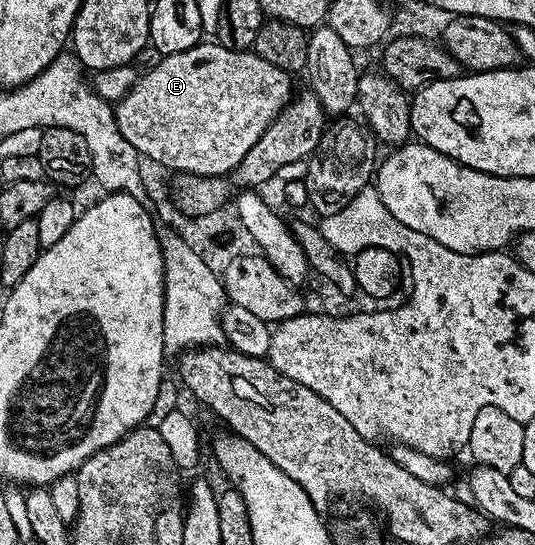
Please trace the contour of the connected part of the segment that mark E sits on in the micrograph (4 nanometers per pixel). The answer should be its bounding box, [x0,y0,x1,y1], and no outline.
[115,42,295,177]

